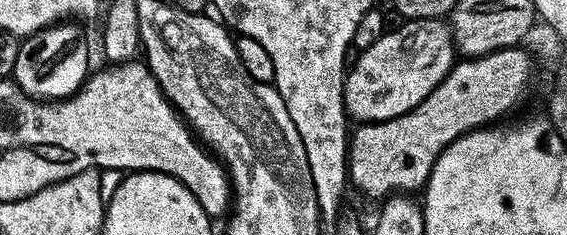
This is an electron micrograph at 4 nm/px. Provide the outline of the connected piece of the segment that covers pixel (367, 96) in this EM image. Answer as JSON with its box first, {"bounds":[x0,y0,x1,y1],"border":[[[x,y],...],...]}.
{"bounds":[345,17,455,124],"border":[[[444,17],[431,19],[415,19],[413,21],[402,21],[398,30],[393,28],[386,29],[385,34],[379,40],[375,40],[375,44],[371,44],[371,48],[360,51],[356,55],[357,63],[348,67],[345,75],[345,112],[346,115],[354,123],[364,124],[366,122],[382,122],[383,120],[391,120],[395,116],[403,116],[407,112],[411,112],[411,108],[415,108],[423,101],[429,93],[431,93],[440,82],[449,74],[449,69],[455,65],[455,39],[453,36],[453,28],[449,25]]]}

